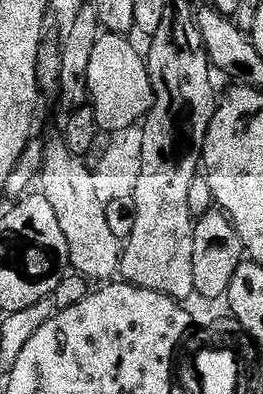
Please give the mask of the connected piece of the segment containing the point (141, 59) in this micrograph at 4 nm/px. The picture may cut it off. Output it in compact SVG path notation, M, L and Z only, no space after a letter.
M103 33L96 40L96 48L92 48L92 61L88 67L89 105L94 108L99 131L126 130L129 126L137 127L149 114L154 105L154 89L150 79L150 69L146 66L146 58L130 43L131 39L124 34Z

